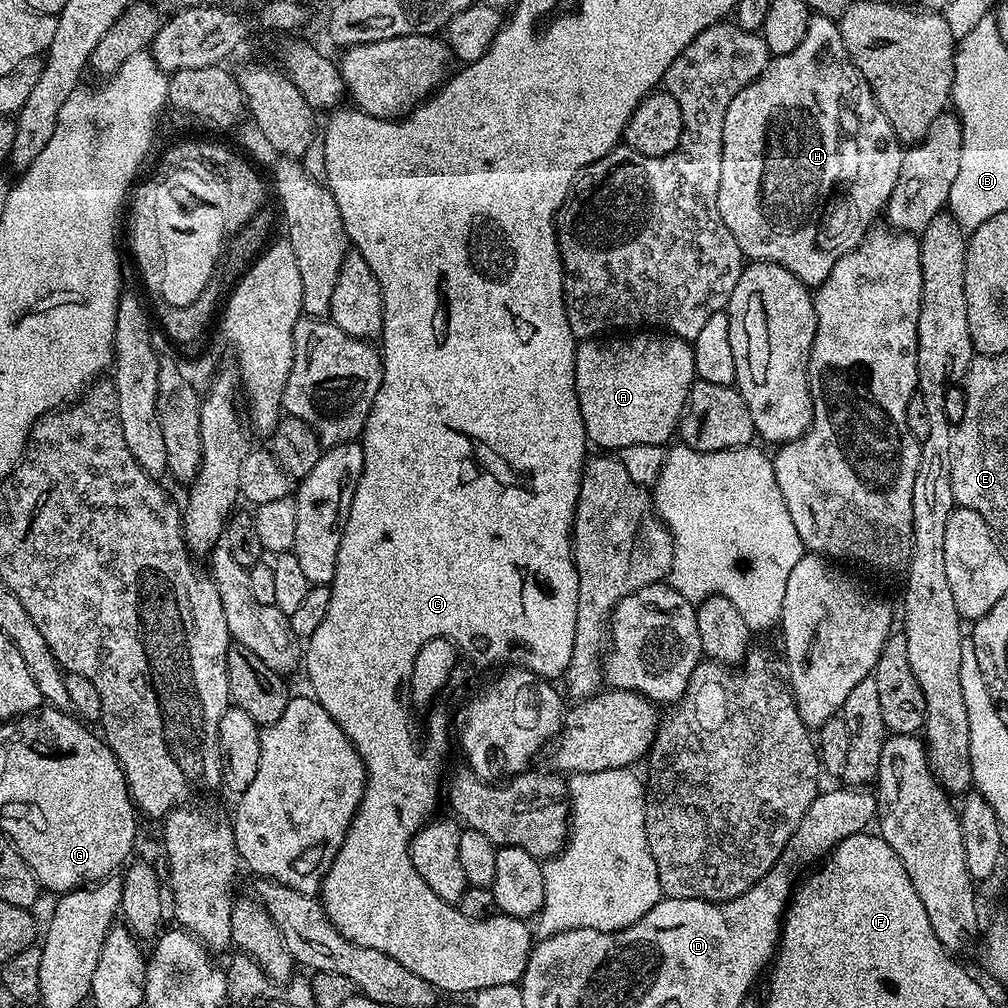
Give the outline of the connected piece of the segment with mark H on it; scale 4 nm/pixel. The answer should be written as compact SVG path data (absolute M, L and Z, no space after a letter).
M813 15L808 21L806 38L790 50L790 54L769 59L766 70L757 80L746 85L730 102L730 110L726 110L726 118L722 126L722 182L718 182L718 210L725 226L734 234L734 242L742 250L749 261L761 264L781 264L790 274L809 286L819 286L834 270L834 262L838 254L845 250L857 248L864 241L864 233L877 223L876 215L883 213L888 206L888 199L894 190L894 182L898 182L898 170L902 170L902 158L905 151L896 137L896 131L886 114L878 106L866 78L856 69L848 58L848 51L842 42L840 25L828 16Z

